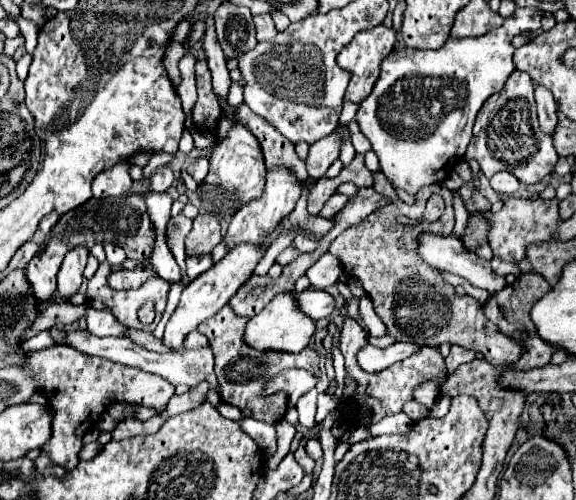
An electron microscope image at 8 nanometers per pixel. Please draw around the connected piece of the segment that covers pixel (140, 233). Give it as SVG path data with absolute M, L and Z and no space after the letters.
M121 195L121 197L107 197L107 199L89 199L83 207L65 213L59 223L55 225L55 229L49 233L49 243L43 249L43 253L37 255L37 259L31 259L31 263L25 269L29 287L35 295L35 299L39 299L39 303L45 303L47 299L51 299L53 291L57 289L57 271L61 267L61 261L65 257L65 253L69 249L73 249L75 245L79 245L81 241L87 243L117 243L119 247L125 249L127 259L135 261L139 267L143 263L149 261L151 251L155 247L155 239L153 239L153 225L145 207L145 199L141 195Z

